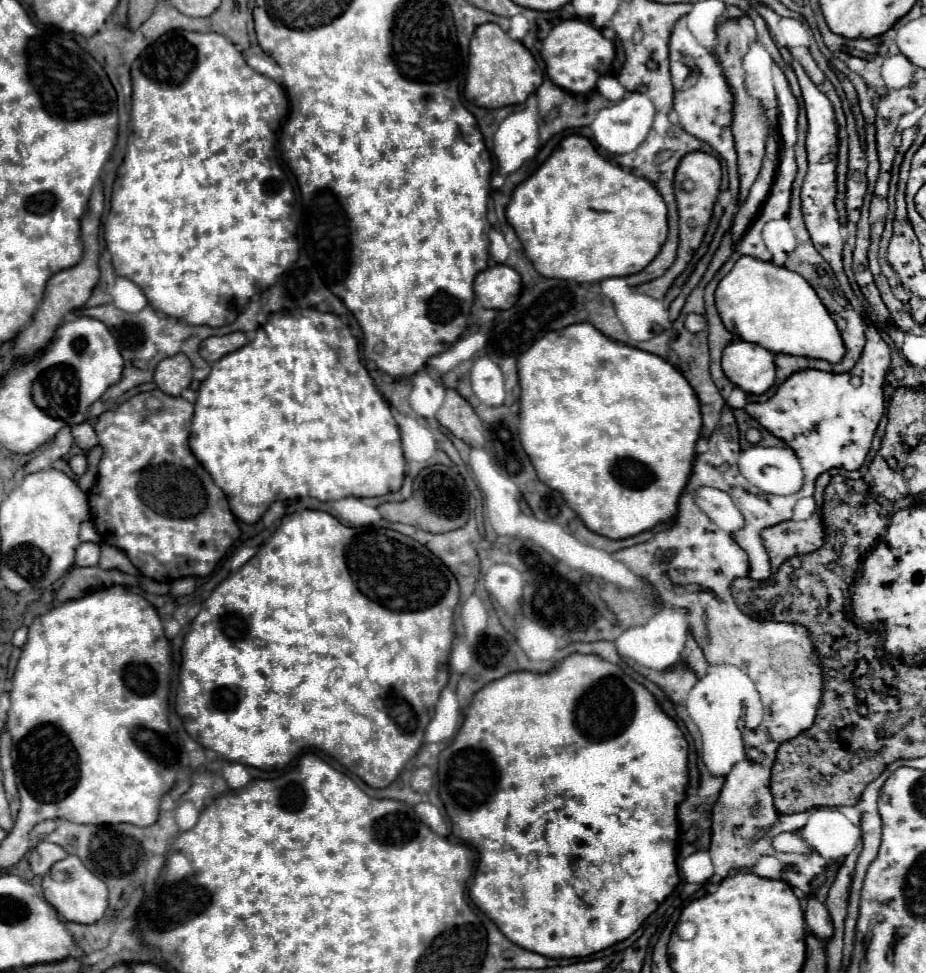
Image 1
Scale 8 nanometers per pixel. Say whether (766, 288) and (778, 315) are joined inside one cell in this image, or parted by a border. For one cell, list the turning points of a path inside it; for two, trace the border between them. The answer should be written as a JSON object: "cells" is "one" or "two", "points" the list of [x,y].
{"cells":"one","points":[[764,304]]}

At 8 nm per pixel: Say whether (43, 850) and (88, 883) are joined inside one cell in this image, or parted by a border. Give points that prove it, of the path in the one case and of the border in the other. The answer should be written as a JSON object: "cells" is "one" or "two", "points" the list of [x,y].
{"cells":"two","points":[[41,879],[48,875],[56,863],[65,859],[69,854]]}

